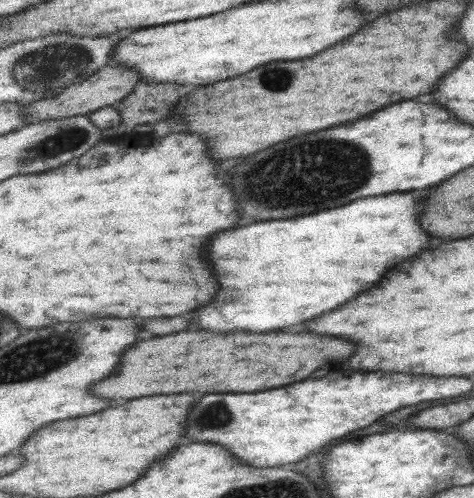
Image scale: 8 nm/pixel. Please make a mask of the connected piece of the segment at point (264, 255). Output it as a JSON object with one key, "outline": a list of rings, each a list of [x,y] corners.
{"outline":[[[398,193],[358,199],[342,209],[336,207],[316,215],[254,223],[252,227],[248,225],[236,229],[236,237],[234,231],[224,231],[210,245],[210,259],[214,263],[214,271],[218,271],[218,279],[222,279],[222,291],[208,307],[196,311],[196,323],[210,331],[248,329],[254,333],[264,333],[292,327],[294,323],[298,325],[300,321],[310,321],[316,315],[320,317],[328,311],[336,311],[362,291],[374,289],[398,263],[414,259],[422,255],[424,249],[430,249],[432,235],[428,235],[420,223],[422,211],[424,195]]]}

